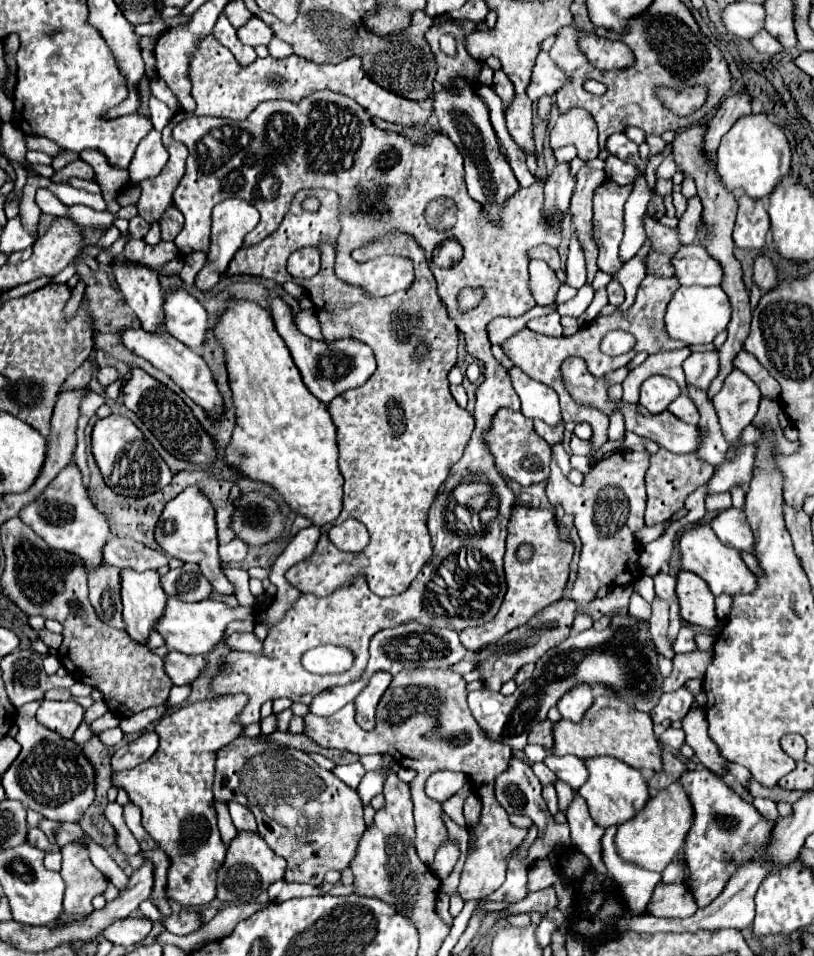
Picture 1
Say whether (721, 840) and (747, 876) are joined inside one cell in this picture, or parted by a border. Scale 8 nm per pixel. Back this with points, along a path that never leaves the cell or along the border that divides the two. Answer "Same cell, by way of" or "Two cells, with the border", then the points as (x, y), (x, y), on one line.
Two cells, with the border (699, 908), (705, 909), (708, 905), (711, 905), (724, 892), (728, 881), (737, 873), (741, 866), (747, 865), (752, 861), (762, 860)

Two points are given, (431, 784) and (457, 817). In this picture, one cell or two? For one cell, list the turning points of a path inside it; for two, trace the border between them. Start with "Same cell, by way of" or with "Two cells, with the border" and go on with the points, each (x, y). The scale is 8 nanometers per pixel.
Two cells, with the border (442, 804), (445, 800), (458, 793), (468, 781)

